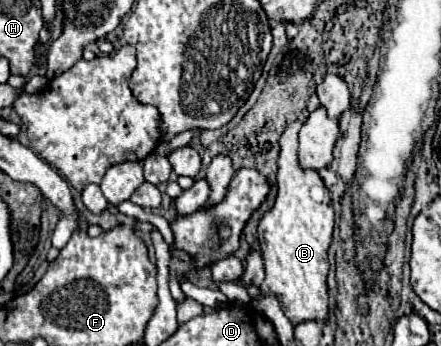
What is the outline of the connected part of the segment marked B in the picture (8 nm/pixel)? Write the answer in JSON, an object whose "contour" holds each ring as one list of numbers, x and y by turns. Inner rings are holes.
{"contour":[[292,122,284,134,280,136,280,158,278,158,278,196,276,204,270,212,264,214,258,226,260,246,262,246,262,258,266,268,266,280,262,282,260,290,264,296,276,296,282,312,288,316,288,320,296,326,300,322,324,322,328,318,328,286,326,276,330,270,328,264,328,248,332,244,332,232,334,232,334,210,330,206,330,192,324,186,322,178,314,170,302,170,298,164,298,132,302,128,302,122]]}

